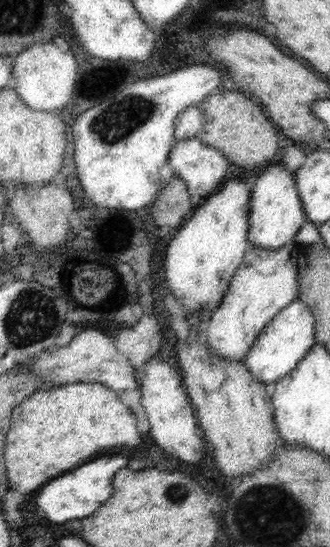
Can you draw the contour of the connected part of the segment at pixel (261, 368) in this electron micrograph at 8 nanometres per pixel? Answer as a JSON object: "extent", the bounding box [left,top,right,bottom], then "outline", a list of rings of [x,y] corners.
{"extent":[245,298,314,383],"outline":[[[296,298],[286,308],[266,324],[264,330],[258,334],[256,342],[252,344],[250,352],[246,354],[245,364],[252,376],[262,383],[278,382],[286,376],[308,354],[308,350],[314,346],[314,315],[310,307]]]}

